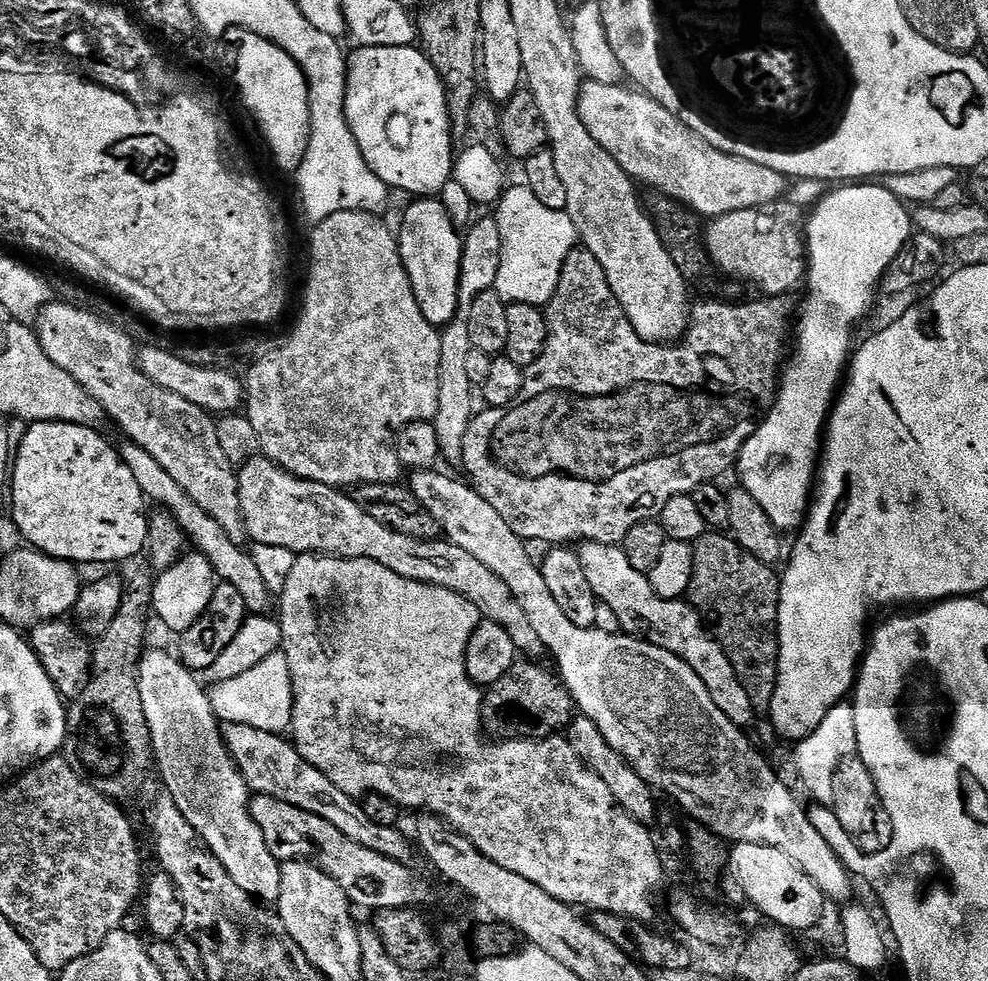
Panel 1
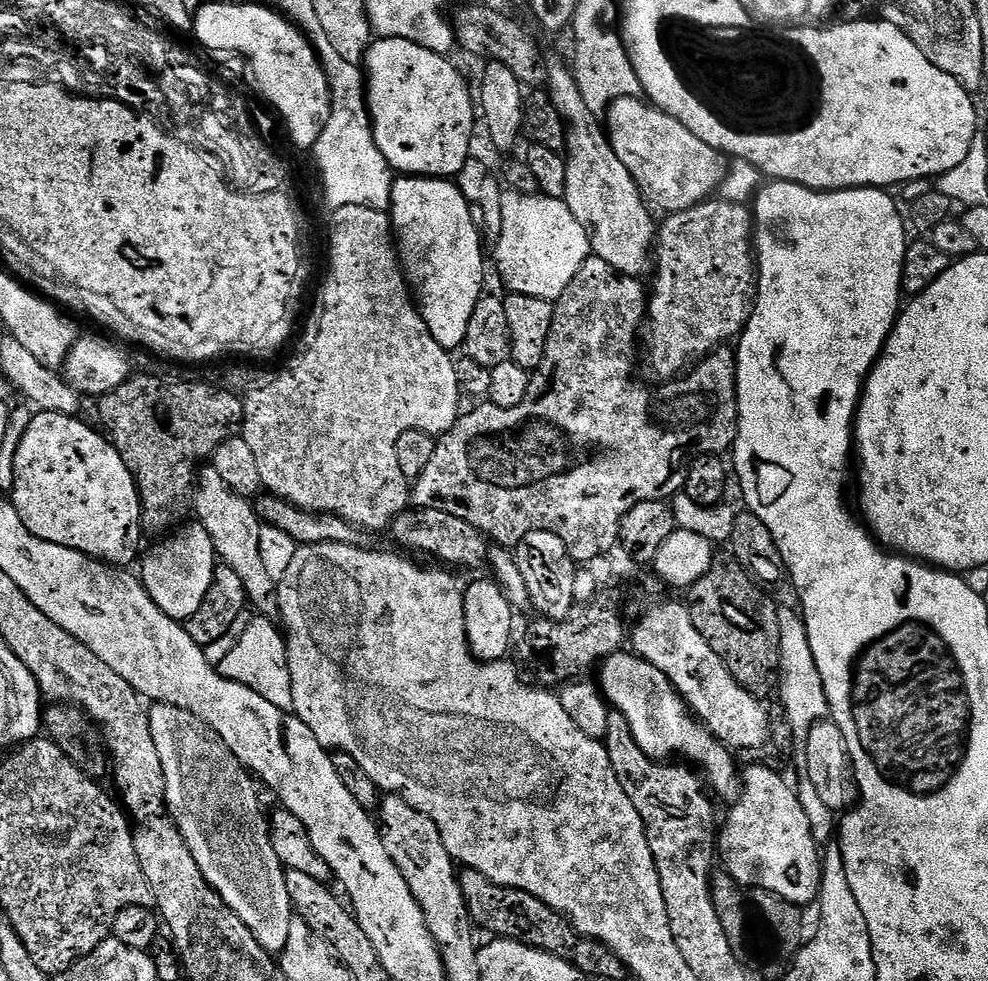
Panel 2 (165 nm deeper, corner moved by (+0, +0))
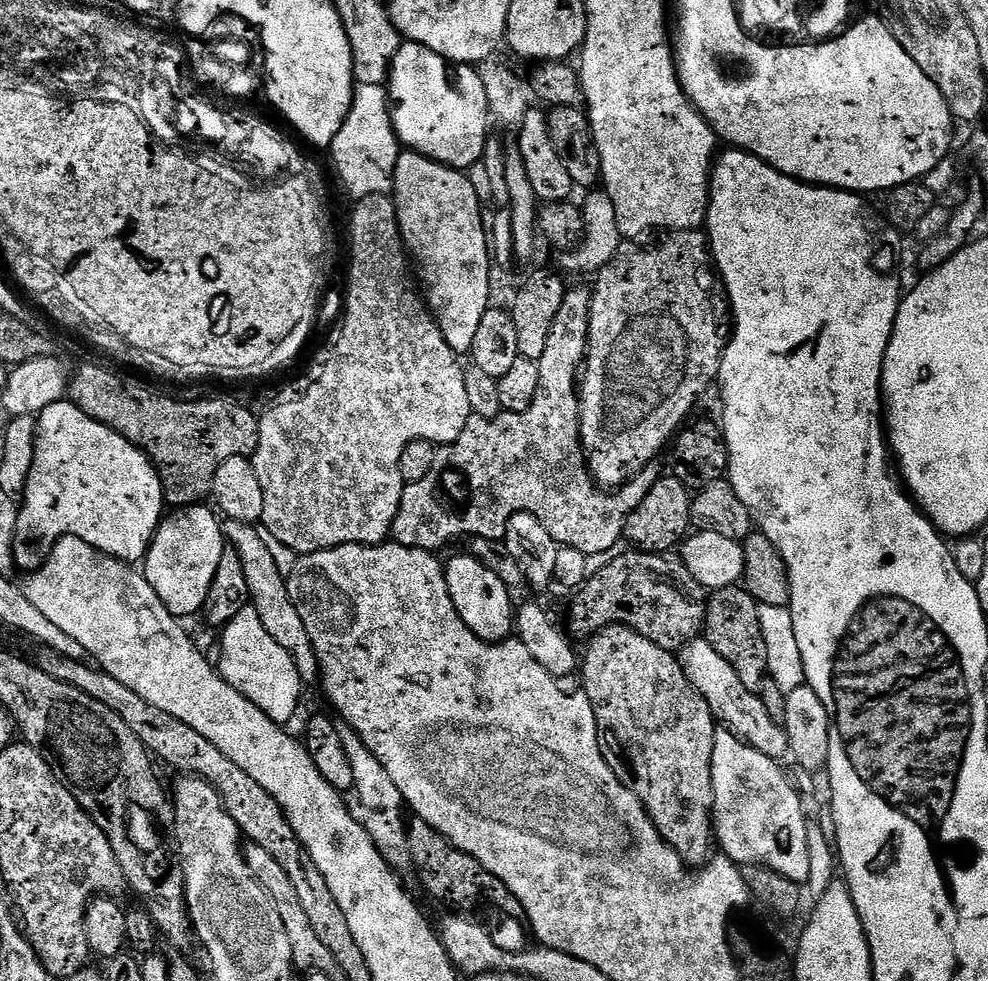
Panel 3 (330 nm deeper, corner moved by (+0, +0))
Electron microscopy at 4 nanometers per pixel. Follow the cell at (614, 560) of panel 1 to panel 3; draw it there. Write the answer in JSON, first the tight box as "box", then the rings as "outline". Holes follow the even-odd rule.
{"box":[678,639,789,761],"outline":[[[708,639],[689,640],[679,649],[678,659],[684,666],[688,681],[702,694],[713,717],[721,725],[729,724],[744,739],[743,743],[747,747],[757,748],[772,760],[783,761],[784,755],[789,755],[788,733],[778,723],[777,717],[775,720],[768,713],[767,706],[756,697],[757,693],[753,689],[742,686],[734,666],[730,666],[730,662],[726,662],[726,658],[722,658],[722,654],[714,650]]]}

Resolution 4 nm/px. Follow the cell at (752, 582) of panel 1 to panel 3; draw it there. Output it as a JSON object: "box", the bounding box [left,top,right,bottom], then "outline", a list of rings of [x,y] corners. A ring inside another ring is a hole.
{"box":[703,587,767,690],"outline":[[[743,587],[715,589],[708,597],[703,635],[711,646],[734,666],[742,686],[753,690],[766,680],[767,654],[757,614],[758,603]]]}

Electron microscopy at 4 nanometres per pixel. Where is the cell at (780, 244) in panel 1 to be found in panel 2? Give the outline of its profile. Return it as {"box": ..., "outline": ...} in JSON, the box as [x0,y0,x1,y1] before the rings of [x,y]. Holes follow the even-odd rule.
{"box":[642,198,758,382],"outline":[[[709,198],[692,208],[673,212],[667,219],[665,224],[659,225],[658,239],[654,245],[656,281],[652,288],[650,284],[646,327],[642,332],[643,347],[644,344],[648,347],[642,352],[643,363],[644,360],[648,363],[649,370],[660,382],[677,379],[689,371],[693,361],[699,362],[711,356],[717,348],[739,337],[752,317],[758,279],[754,255],[754,212],[747,203]]]}

